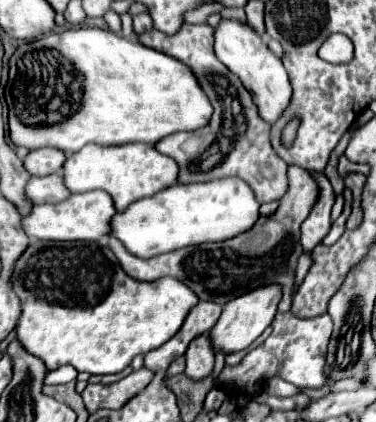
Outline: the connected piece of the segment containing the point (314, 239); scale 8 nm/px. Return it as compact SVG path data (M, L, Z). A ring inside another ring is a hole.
M310 170L310 172L312 172L312 176L316 176L316 184L320 184L320 196L316 198L316 204L312 206L308 220L304 220L304 224L302 224L304 252L310 252L328 234L328 230L330 230L330 208L334 204L334 192L332 192L328 178L322 172L314 172L314 170Z

